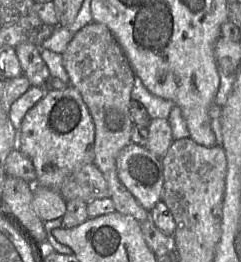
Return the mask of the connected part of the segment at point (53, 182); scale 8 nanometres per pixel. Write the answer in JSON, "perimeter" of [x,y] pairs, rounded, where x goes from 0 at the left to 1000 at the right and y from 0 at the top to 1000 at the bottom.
{"perimeter":[[[299,328],[270,344],[212,340],[100,443],[79,496],[79,573],[137,622],[149,698],[245,729],[266,687],[311,649],[390,615],[394,477],[332,355]]]}

